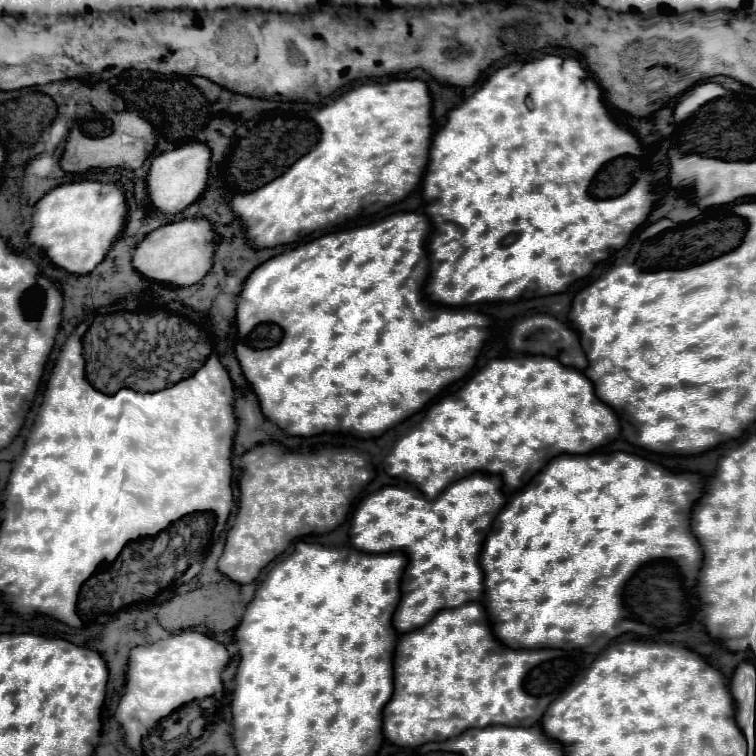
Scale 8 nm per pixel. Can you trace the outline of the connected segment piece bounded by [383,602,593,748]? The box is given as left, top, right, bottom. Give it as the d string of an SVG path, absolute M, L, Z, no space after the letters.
M471 602L457 608L441 610L415 632L399 638L393 656L393 696L383 708L383 736L399 746L413 748L427 742L443 742L463 734L469 728L487 726L535 726L547 706L565 694L585 674L591 656L571 650L511 650L499 644L487 624L487 610L483 604Z

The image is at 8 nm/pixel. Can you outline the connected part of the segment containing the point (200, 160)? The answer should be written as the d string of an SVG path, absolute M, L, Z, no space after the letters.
M185 144L183 148L175 148L171 152L159 154L151 162L151 170L145 182L145 192L149 196L149 204L163 214L179 214L187 206L191 206L205 188L207 174L209 174L209 158L205 144Z

